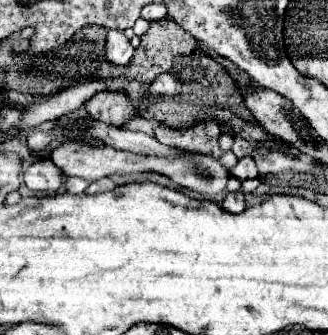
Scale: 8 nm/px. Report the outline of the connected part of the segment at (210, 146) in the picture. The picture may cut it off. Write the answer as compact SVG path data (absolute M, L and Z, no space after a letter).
M204 121L190 129L170 129L164 125L157 125L154 128L154 136L160 143L170 145L170 147L180 147L180 149L212 155L214 159L222 161L222 165L226 165L226 167L234 167L238 163L238 159L232 151L224 153L220 149L220 145L218 145L220 127L214 121Z

